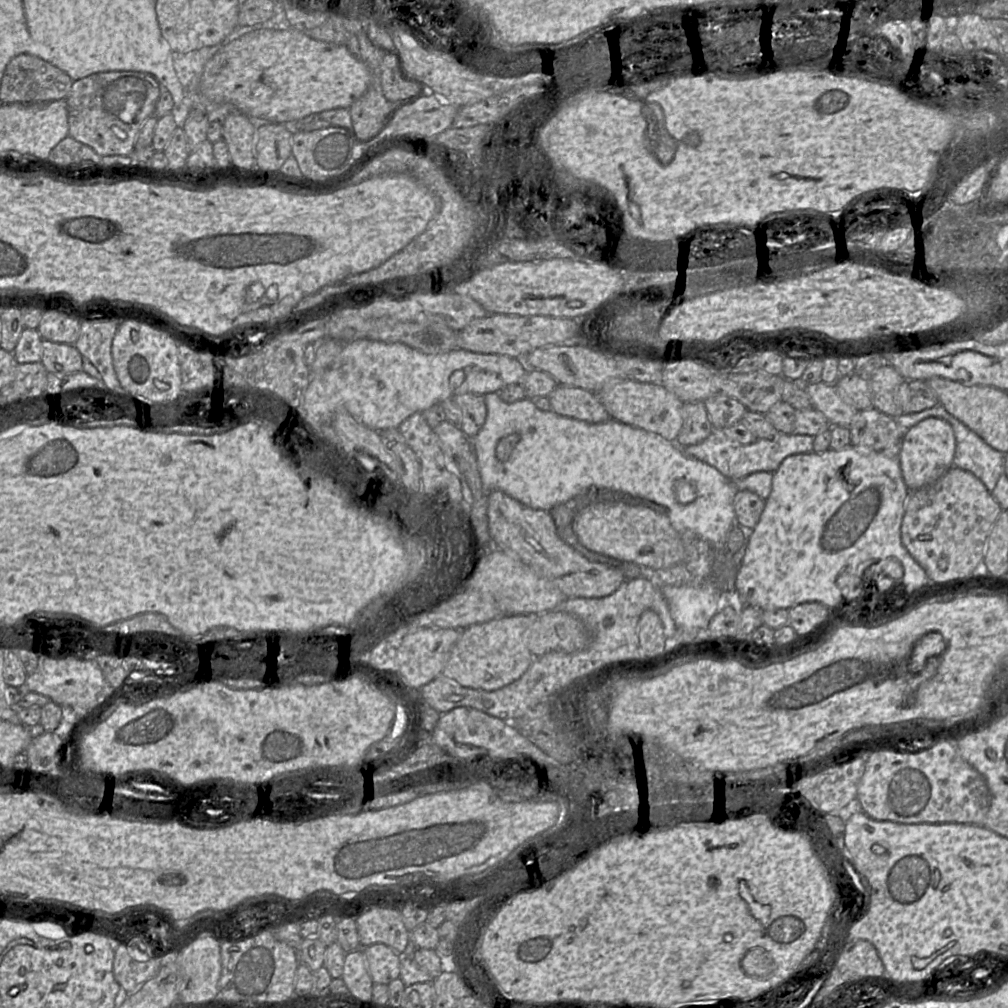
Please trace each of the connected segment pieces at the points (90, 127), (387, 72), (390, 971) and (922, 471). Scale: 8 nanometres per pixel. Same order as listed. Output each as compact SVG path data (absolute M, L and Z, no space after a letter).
M136 71L99 72L72 84L65 98L69 135L91 147L98 155L128 156L144 122L154 114L160 83L151 74Z
M395 52L386 53L382 58L381 86L388 101L398 102L395 107L415 97L420 89L417 83L403 77L400 59Z
M384 944L363 948L367 970L374 984L389 985L400 977L402 956Z
M930 417L911 427L902 438L898 457L902 477L909 491L916 491L940 479L953 466L955 447L953 429L941 418Z

